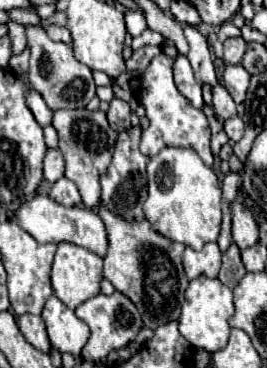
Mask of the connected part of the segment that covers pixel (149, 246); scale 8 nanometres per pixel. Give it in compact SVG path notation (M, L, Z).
M103 205L99 207L99 215L107 227L109 235L109 251L105 255L103 277L111 281L111 285L127 295L137 311L143 317L143 325L149 329L157 329L169 321L177 321L181 317L181 307L185 299L185 289L189 279L185 277L181 255L185 245L165 239L163 235L155 233L147 221L129 223L111 215Z

